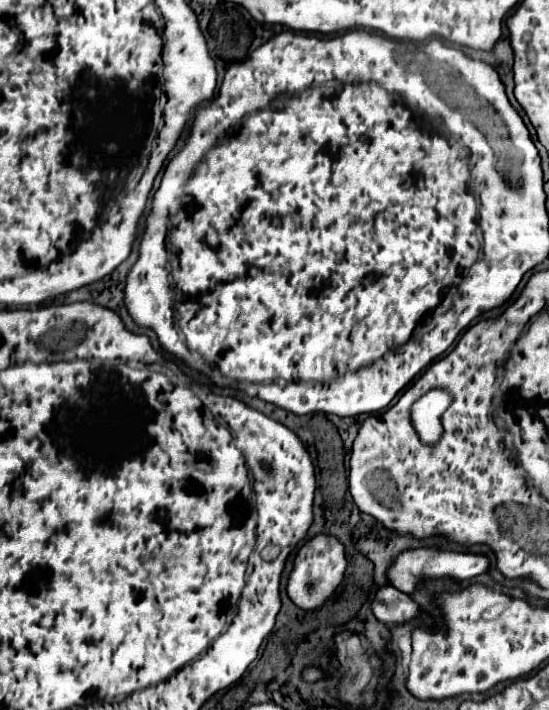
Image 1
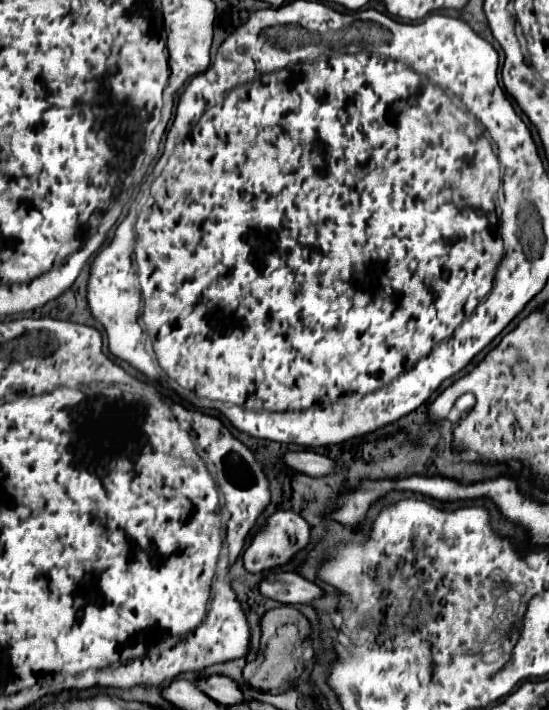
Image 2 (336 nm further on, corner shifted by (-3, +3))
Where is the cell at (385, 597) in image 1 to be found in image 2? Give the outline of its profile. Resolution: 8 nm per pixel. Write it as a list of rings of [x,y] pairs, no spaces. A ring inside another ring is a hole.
[[[270,573],[258,583],[258,591],[274,601],[280,601],[284,605],[294,603],[312,603],[322,595],[320,587],[306,581],[298,573]]]

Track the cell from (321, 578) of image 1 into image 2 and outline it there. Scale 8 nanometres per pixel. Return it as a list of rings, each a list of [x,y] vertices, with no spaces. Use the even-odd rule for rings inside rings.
[[[276,511],[260,525],[256,535],[252,537],[250,547],[242,555],[244,567],[250,573],[266,573],[270,569],[290,561],[292,555],[298,549],[302,549],[308,541],[310,541],[310,527],[308,527],[308,523],[300,515],[296,515],[294,511]]]

